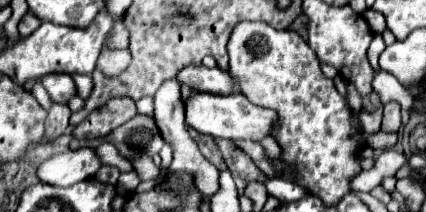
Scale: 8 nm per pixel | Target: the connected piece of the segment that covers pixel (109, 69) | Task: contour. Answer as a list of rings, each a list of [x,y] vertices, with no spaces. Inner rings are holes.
[[[118,16],[116,20],[114,20],[114,28],[108,32],[108,36],[106,36],[106,42],[104,42],[104,46],[102,46],[102,52],[100,52],[100,56],[98,56],[98,64],[96,64],[96,68],[104,74],[104,76],[120,76],[128,66],[130,66],[130,62],[132,62],[132,54],[130,54],[130,48],[122,48],[122,50],[114,50],[114,48],[110,48],[108,46],[108,42],[110,42],[110,38],[114,36],[114,30],[116,28],[122,28],[124,26],[124,22],[122,22],[122,16]]]

